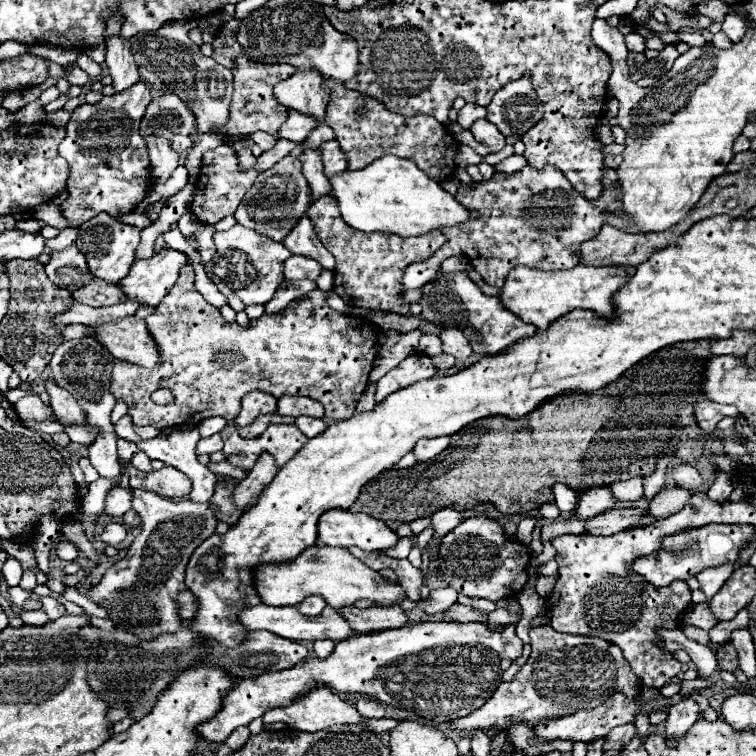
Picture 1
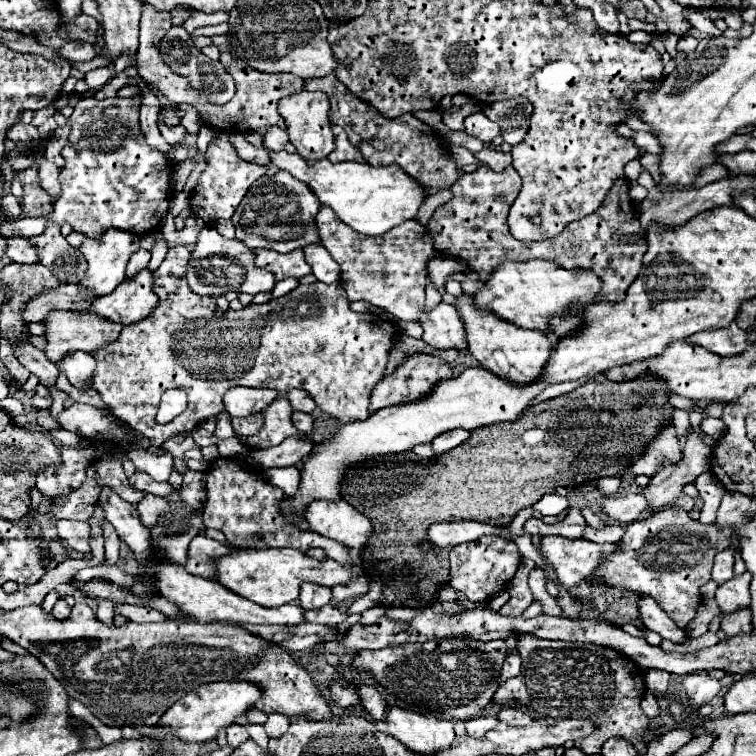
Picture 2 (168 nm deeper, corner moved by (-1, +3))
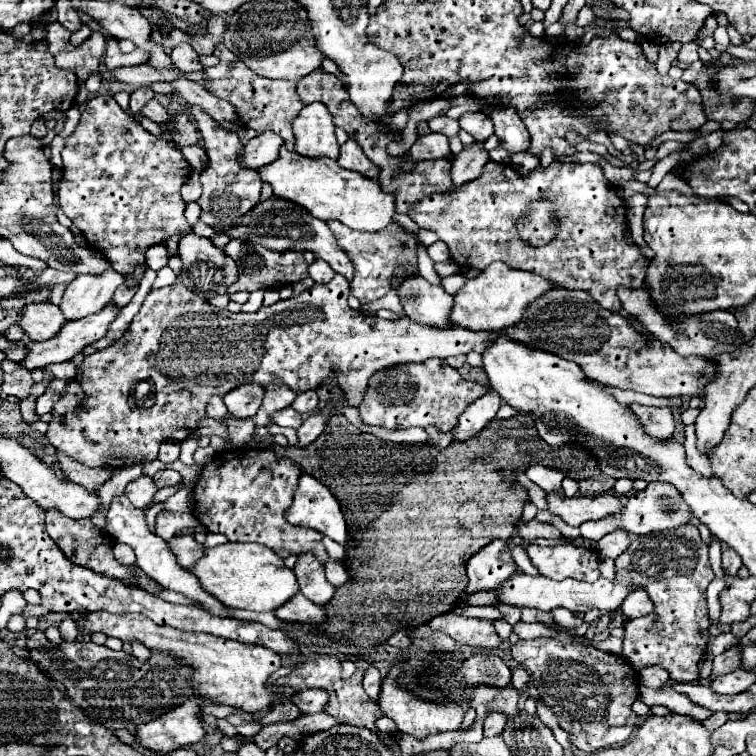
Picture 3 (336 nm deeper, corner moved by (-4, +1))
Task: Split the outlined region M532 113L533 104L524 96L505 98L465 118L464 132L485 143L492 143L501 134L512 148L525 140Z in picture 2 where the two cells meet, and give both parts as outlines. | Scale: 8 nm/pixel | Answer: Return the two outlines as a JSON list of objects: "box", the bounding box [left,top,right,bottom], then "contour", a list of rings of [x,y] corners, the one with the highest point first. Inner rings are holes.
[{"box":[482,96,533,148],"contour":[[[513,96],[483,106],[482,113],[497,123],[503,141],[512,148],[525,140],[533,104],[524,96]]]},{"box":[464,111,500,143],"contour":[[[482,111],[473,113],[465,118],[464,132],[469,136],[483,140],[485,143],[492,143],[500,135],[497,123],[490,121]]]}]

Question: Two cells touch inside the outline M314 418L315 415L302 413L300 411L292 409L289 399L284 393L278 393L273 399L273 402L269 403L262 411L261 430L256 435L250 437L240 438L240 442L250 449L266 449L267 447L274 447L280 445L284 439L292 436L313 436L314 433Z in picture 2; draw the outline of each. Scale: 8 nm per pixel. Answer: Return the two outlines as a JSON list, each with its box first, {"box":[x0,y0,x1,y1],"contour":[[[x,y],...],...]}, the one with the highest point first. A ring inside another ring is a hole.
[{"box":[240,393,304,449],"contour":[[[278,393],[262,411],[261,430],[256,435],[240,438],[240,442],[250,449],[266,449],[280,445],[287,437],[304,436],[292,423],[292,409],[284,393]]]},{"box":[292,410,315,436],"contour":[[[297,410],[292,412],[292,423],[304,436],[313,436],[315,415],[302,413]]]}]

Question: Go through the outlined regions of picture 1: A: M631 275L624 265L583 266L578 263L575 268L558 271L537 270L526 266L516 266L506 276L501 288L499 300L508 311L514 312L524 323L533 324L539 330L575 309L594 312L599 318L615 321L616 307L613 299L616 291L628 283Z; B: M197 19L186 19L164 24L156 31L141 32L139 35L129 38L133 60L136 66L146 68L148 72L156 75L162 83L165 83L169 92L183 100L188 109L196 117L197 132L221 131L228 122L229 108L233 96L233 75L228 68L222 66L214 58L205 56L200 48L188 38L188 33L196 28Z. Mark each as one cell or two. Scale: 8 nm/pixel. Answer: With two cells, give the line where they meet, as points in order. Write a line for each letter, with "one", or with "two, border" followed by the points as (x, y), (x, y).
A: one
B: one

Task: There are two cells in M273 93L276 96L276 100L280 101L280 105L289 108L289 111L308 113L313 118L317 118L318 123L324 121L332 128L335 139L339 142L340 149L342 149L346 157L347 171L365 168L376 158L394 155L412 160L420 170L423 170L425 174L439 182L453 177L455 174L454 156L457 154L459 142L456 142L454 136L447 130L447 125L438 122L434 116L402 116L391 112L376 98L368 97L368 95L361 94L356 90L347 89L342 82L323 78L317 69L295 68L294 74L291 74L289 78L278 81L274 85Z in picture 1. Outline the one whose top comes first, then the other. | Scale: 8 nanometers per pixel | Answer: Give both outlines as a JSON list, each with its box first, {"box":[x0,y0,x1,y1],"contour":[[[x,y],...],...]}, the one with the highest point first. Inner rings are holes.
[{"box":[273,68,330,123],"contour":[[[295,68],[294,74],[274,85],[273,93],[276,100],[280,101],[280,105],[289,108],[289,111],[308,113],[313,118],[317,118],[318,123],[324,121],[330,90],[325,85],[325,78],[320,75],[317,69]]]},{"box":[324,79,459,182],"contour":[[[325,79],[325,85],[330,90],[330,99],[326,106],[324,123],[332,128],[335,139],[344,152],[347,171],[365,168],[376,158],[394,155],[412,160],[433,180],[442,182],[453,177],[456,171],[454,156],[459,142],[447,130],[447,125],[438,122],[434,116],[402,116],[391,112],[376,98],[347,89],[339,81]]]}]

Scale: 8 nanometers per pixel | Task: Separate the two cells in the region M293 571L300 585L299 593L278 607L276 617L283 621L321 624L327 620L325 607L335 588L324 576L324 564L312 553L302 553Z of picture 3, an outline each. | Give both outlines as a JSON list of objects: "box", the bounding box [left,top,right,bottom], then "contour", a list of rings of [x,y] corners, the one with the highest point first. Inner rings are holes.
[{"box":[293,553,335,605],"contour":[[[302,553],[297,560],[293,571],[300,585],[300,594],[315,605],[327,605],[335,588],[324,576],[324,564],[312,553]]]},{"box":[275,593,327,624],"contour":[[[296,593],[292,599],[278,607],[275,611],[276,617],[283,621],[303,622],[309,624],[321,624],[327,620],[324,606],[315,605],[304,595]]]}]

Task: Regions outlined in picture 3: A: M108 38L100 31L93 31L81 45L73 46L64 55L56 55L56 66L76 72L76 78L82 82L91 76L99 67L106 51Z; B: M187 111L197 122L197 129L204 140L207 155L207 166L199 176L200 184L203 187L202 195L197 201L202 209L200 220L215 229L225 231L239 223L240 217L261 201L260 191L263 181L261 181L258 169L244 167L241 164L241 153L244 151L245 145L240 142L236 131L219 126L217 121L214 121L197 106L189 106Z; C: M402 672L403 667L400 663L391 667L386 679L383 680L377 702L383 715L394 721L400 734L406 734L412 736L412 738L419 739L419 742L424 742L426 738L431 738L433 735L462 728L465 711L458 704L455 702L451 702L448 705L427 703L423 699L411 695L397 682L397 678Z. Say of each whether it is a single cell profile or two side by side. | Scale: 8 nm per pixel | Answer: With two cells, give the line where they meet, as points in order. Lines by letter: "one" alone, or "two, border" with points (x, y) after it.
A: one
B: one
C: one

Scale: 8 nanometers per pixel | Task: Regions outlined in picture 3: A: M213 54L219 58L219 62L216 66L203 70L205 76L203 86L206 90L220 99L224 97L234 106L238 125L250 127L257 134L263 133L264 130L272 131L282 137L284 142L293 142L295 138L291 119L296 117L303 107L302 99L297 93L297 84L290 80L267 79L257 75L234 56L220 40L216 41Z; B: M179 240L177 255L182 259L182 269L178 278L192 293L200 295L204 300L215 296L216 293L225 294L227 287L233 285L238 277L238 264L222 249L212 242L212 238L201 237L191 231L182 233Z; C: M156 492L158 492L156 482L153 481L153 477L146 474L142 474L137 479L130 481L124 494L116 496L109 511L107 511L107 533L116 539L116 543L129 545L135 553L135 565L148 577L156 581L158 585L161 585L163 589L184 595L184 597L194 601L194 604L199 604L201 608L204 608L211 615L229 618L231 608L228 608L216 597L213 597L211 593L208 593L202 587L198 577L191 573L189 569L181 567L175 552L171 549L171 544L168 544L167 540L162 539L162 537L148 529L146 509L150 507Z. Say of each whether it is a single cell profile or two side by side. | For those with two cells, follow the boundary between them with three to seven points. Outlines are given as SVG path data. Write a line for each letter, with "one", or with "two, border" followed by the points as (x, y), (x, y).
A: one
B: one
C: two, border (124, 494), (134, 506), (145, 509)

